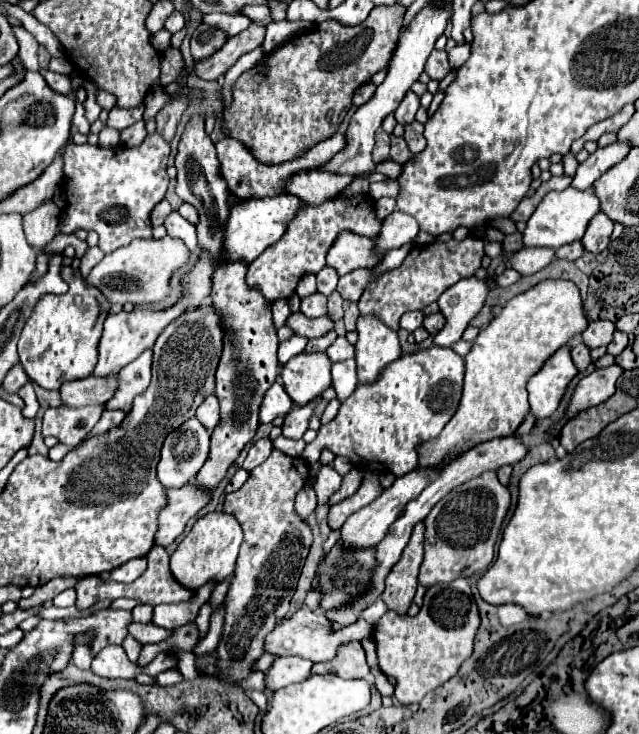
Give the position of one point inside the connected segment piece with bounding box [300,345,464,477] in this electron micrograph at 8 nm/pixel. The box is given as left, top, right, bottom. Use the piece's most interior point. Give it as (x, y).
(377, 427)

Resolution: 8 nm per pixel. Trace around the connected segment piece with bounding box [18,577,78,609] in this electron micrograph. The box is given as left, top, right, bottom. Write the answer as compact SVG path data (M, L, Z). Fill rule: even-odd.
M56 577L52 581L48 581L46 585L40 585L36 587L34 595L28 597L28 599L20 599L18 601L18 609L32 609L32 607L38 607L42 605L44 601L52 601L60 591L68 589L68 587L74 587L78 579L72 579L72 577Z

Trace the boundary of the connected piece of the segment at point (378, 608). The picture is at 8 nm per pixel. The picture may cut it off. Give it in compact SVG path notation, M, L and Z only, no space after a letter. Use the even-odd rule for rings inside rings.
M378 599L372 607L368 607L368 609L364 609L364 613L362 613L362 617L370 623L370 625L376 625L378 621L380 621L380 617L386 613L388 609L386 609L386 603L382 601L382 599Z

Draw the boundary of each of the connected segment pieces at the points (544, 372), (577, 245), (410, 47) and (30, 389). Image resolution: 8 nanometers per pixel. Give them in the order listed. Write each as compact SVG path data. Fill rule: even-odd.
M570 343L558 349L544 365L542 369L528 379L528 399L532 413L542 419L550 417L566 391L566 385L572 381L572 377L578 373L578 369L572 363L570 357Z
M574 241L574 243L570 243L570 245L560 247L560 249L556 251L556 257L558 257L558 259L576 261L578 257L582 257L582 253L584 253L584 245L582 245L580 241Z
M430 3L402 31L400 45L396 47L396 53L394 53L392 63L388 67L386 79L378 85L374 97L354 113L350 127L346 131L346 147L340 153L336 153L336 157L332 161L328 161L324 167L320 167L322 171L332 171L332 173L340 173L340 175L350 173L354 177L360 173L366 173L366 171L376 171L376 163L372 161L372 155L370 155L372 147L374 147L374 133L380 127L380 123L384 121L384 117L396 111L396 107L400 105L400 101L404 99L404 95L412 87L412 83L418 81L420 73L424 71L424 63L434 49L434 41L444 33L448 19L450 19L450 5L448 3L444 3L444 5Z
M26 383L24 387L18 389L18 395L24 401L24 409L22 409L24 417L30 417L32 419L36 415L36 411L38 411L38 399L36 399L36 393L34 393L34 385L32 383Z

